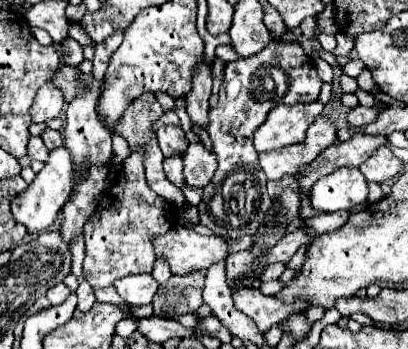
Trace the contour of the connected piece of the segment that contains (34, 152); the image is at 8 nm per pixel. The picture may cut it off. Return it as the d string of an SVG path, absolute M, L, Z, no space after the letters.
M30 138L28 156L30 156L30 160L42 160L42 162L48 160L48 148L44 146L42 138Z

